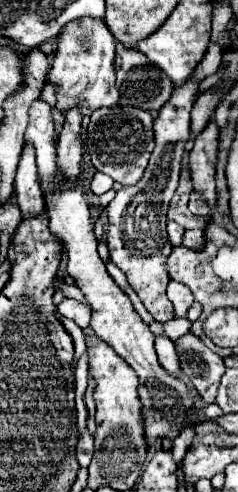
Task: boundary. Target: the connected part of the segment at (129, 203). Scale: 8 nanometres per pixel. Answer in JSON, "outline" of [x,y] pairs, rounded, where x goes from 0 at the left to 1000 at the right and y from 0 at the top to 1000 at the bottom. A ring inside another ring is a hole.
{"outline":[[[790,161],[773,173],[731,181],[723,197],[664,226],[664,238],[647,242],[655,299],[639,307],[605,360],[555,380],[496,384],[487,400],[445,421],[454,445],[462,445],[454,474],[445,474],[445,498],[462,510],[462,526],[529,559],[529,571],[546,575],[546,583],[597,608],[613,632],[655,652],[731,648],[731,624],[697,604],[697,579],[714,571],[706,547],[697,547],[697,526],[731,506],[706,486],[706,474],[697,474],[697,429],[706,429],[714,404],[748,380],[756,327],[765,327],[773,295],[782,295],[790,270],[798,270],[798,226],[815,213],[824,181],[832,181],[832,165],[807,165],[807,161]]]}

